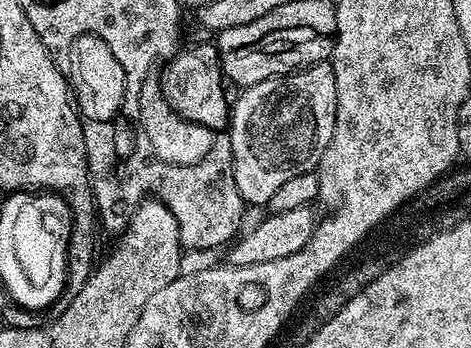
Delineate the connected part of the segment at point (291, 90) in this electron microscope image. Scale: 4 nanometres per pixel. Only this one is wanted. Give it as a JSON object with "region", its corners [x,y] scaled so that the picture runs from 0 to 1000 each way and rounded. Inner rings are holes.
{"region":[[[705,178],[667,181],[660,193],[618,216],[590,216],[586,227],[550,233],[550,244],[522,250],[490,307],[484,359],[486,402],[495,431],[499,532],[507,532],[512,572],[522,589],[567,589],[575,563],[618,509],[665,491],[686,451],[694,417],[707,402],[715,333],[715,259]]]}

